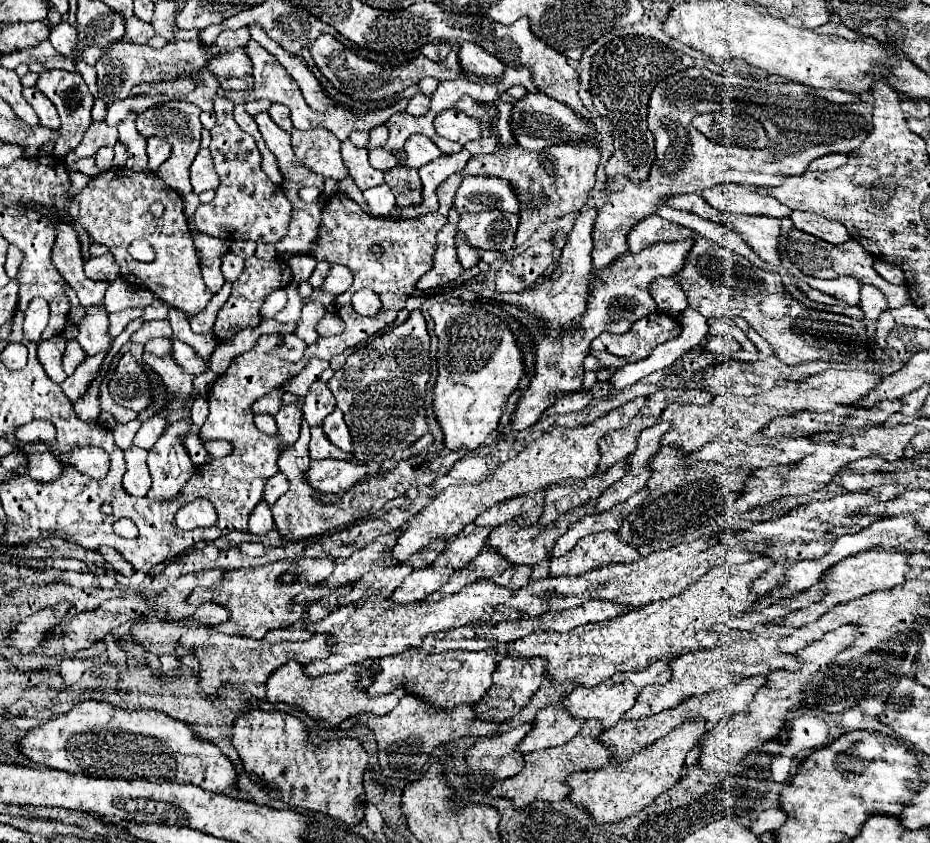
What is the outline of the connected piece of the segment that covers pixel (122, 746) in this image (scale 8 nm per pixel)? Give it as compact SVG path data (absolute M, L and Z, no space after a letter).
M81 701L69 713L57 715L49 723L31 729L27 737L21 739L21 751L33 763L41 763L67 773L83 773L107 779L147 779L151 783L179 781L199 785L213 793L235 797L237 771L233 763L219 751L219 747L203 743L203 739L195 739L187 723L175 721L173 717L159 711L123 711L111 707L105 701Z

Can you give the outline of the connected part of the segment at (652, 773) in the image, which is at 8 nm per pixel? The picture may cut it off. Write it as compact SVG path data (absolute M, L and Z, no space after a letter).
M687 719L687 723L681 723L679 727L675 727L675 731L671 731L663 739L657 739L655 743L651 743L651 747L637 751L623 763L607 763L605 767L595 771L573 771L567 777L567 785L571 787L569 797L579 807L587 809L597 823L625 819L651 805L659 793L671 789L681 779L687 753L699 743L699 739L703 739L705 733L705 727L691 729L691 719Z

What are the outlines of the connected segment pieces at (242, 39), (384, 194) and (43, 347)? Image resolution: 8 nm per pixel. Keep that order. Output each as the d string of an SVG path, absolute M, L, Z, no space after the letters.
M237 29L237 31L223 31L223 35L219 35L215 45L223 51L231 51L231 49L245 47L249 41L251 41L249 29Z
M387 183L371 187L371 189L365 189L363 197L365 197L367 209L369 209L369 213L373 217L389 217L391 211L395 209L395 197L393 197L393 193L391 193Z
M53 335L47 341L39 341L37 347L37 359L41 361L45 373L55 381L55 383L63 383L63 379L67 377L61 365L61 357L65 351L65 339L63 335Z

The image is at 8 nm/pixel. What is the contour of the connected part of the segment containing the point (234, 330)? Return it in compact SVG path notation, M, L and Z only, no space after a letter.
M251 257L245 261L245 269L239 275L239 279L233 283L233 293L227 299L227 305L221 307L221 317L217 317L215 321L215 335L221 343L231 341L239 331L243 331L245 327L251 327L255 323L261 323L261 305L265 301L267 295L271 295L277 289L283 289L291 283L291 271L287 267L285 261L261 261L257 257Z

